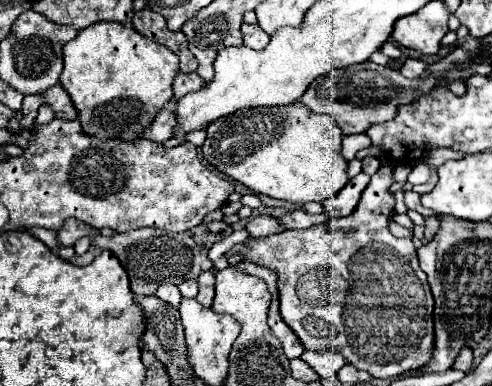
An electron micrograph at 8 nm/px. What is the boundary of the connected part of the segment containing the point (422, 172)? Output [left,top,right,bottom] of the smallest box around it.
[408,162,430,185]

